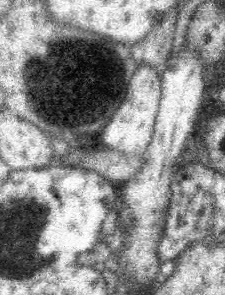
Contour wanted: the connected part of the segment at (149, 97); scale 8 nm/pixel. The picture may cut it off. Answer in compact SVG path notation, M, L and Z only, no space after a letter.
M136 65L132 71L130 81L128 82L127 92L120 104L119 110L115 111L112 119L105 125L103 131L99 134L94 143L104 148L113 148L123 151L129 156L137 154L145 154L149 143L151 143L157 115L160 107L160 99L162 93L161 68L150 67L149 65Z

